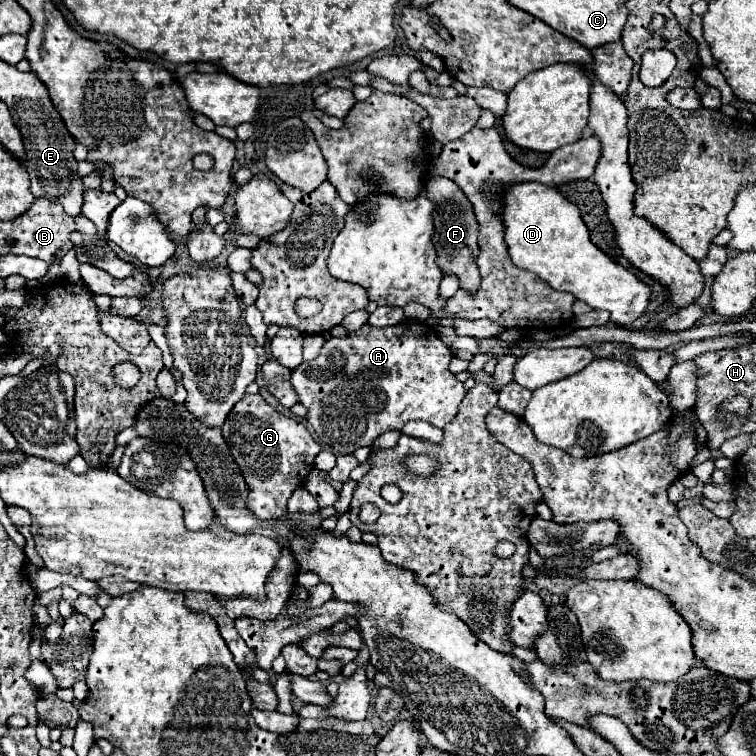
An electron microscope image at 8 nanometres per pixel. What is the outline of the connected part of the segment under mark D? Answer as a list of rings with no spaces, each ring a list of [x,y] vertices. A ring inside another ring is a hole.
[[[536,181],[516,183],[506,187],[502,197],[504,207],[500,219],[504,225],[504,241],[516,267],[536,273],[552,289],[572,293],[592,309],[610,311],[616,325],[624,327],[644,313],[652,293],[650,287],[590,241],[578,207],[564,199],[554,187]]]

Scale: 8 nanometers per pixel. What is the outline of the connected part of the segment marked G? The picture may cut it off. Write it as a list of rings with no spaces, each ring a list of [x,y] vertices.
[[[256,393],[244,395],[244,399],[236,403],[222,427],[222,437],[246,481],[246,507],[262,521],[284,517],[288,513],[286,501],[306,483],[306,477],[314,469],[314,457],[320,453],[320,445],[312,439],[306,425],[298,419],[280,415]]]

